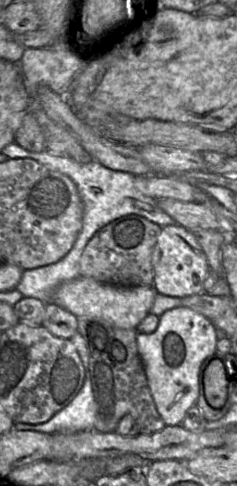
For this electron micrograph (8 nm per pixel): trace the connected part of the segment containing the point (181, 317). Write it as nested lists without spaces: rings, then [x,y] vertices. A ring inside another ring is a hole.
[[[180,306],[160,316],[155,332],[138,332],[137,345],[156,408],[166,426],[180,425],[199,395],[199,371],[203,361],[217,352],[217,332],[212,320]]]

